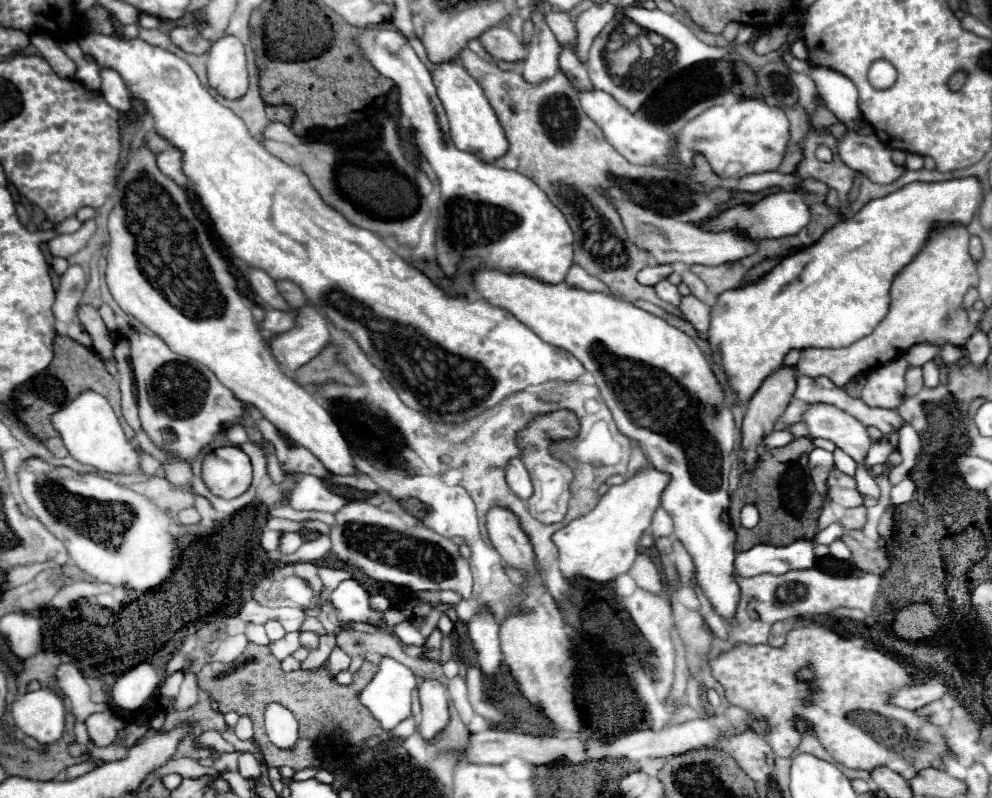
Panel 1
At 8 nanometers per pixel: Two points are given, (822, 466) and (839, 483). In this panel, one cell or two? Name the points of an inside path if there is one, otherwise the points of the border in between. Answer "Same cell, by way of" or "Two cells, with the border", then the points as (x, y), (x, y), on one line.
Two cells, with the border (830, 501), (828, 495), (828, 479), (831, 475), (831, 472), (833, 472), (833, 470), (835, 469)

